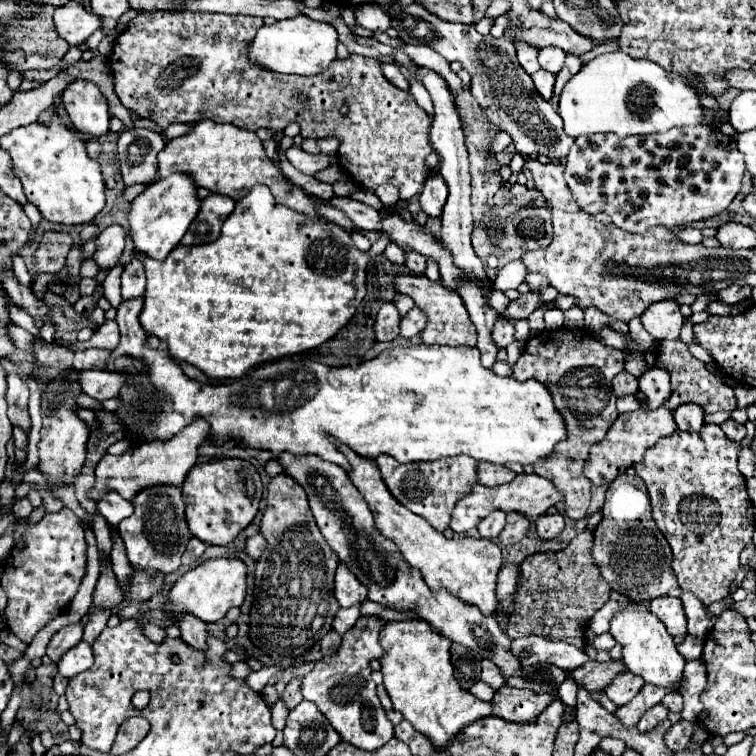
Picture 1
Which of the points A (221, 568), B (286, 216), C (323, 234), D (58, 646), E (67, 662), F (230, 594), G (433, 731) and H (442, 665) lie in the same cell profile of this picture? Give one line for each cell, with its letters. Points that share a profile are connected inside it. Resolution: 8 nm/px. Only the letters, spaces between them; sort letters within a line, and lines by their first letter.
A F
B C
D
E
G H

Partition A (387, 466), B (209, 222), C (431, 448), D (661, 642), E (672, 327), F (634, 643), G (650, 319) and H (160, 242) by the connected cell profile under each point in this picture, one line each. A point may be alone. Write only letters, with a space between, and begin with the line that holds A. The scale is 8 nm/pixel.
A
B
C
D F
E G
H

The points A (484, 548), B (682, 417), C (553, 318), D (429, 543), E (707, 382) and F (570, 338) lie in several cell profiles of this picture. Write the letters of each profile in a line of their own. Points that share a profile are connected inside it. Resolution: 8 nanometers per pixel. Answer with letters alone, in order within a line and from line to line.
A D
B
C
E
F

